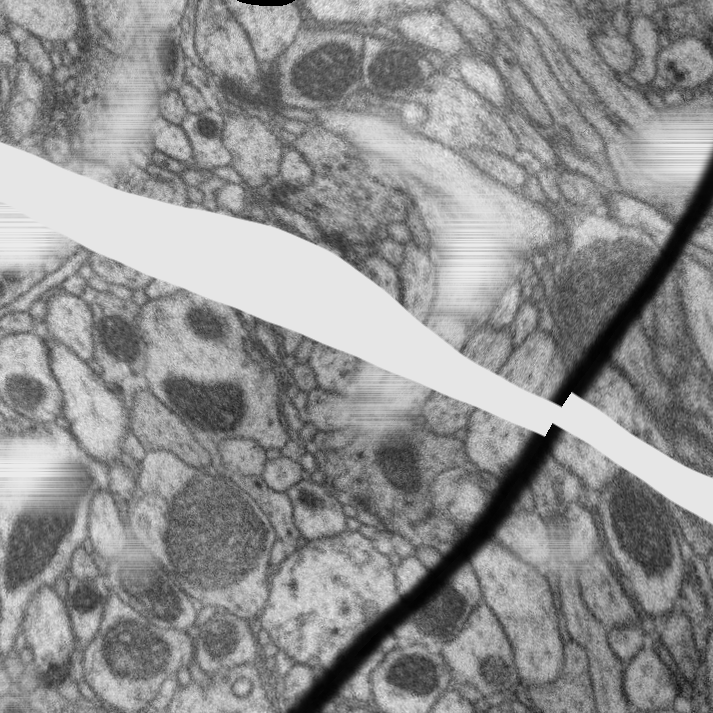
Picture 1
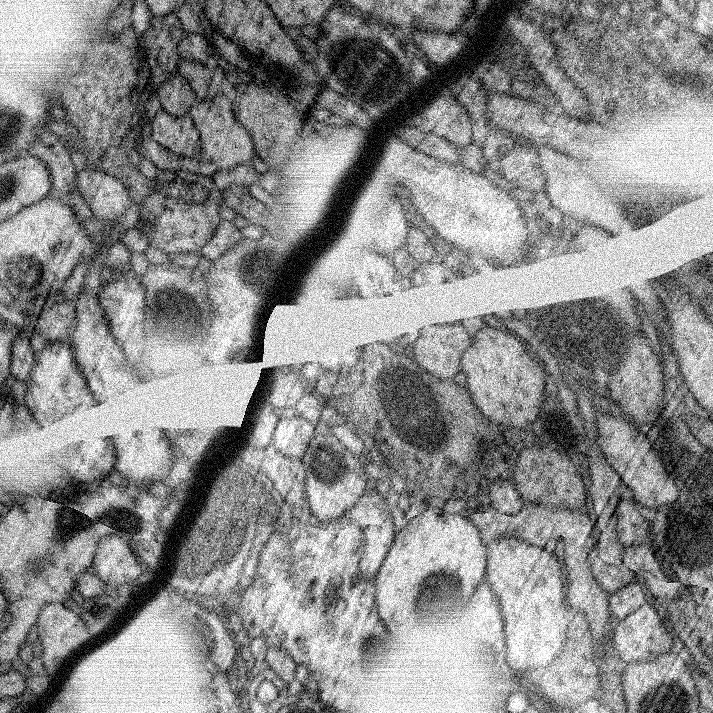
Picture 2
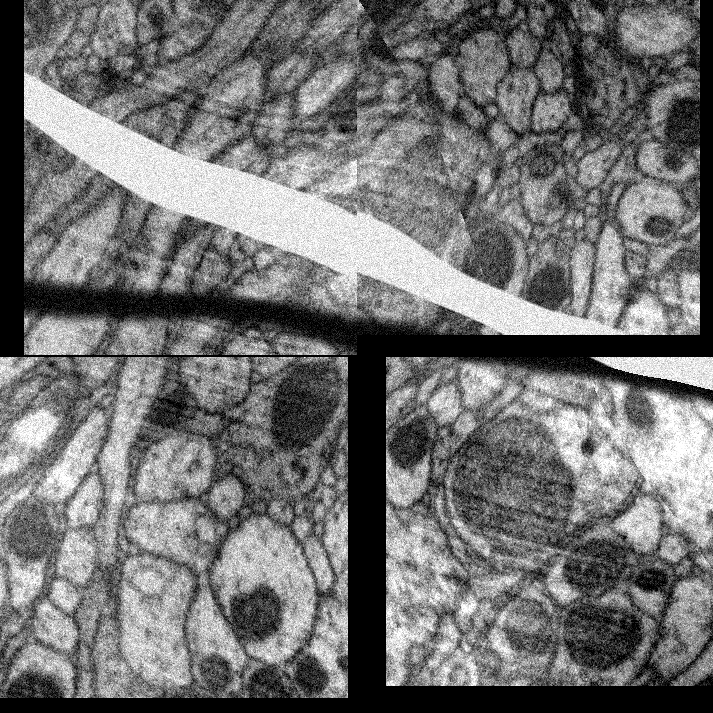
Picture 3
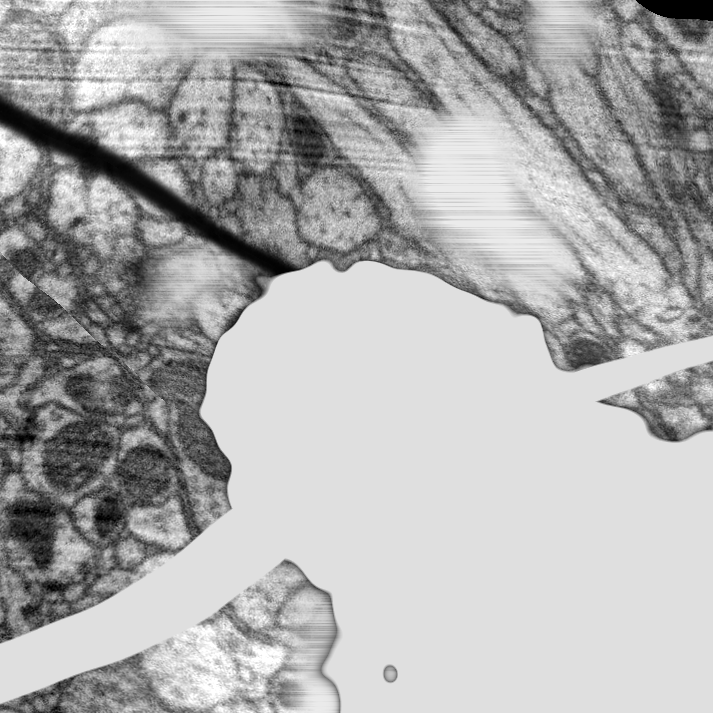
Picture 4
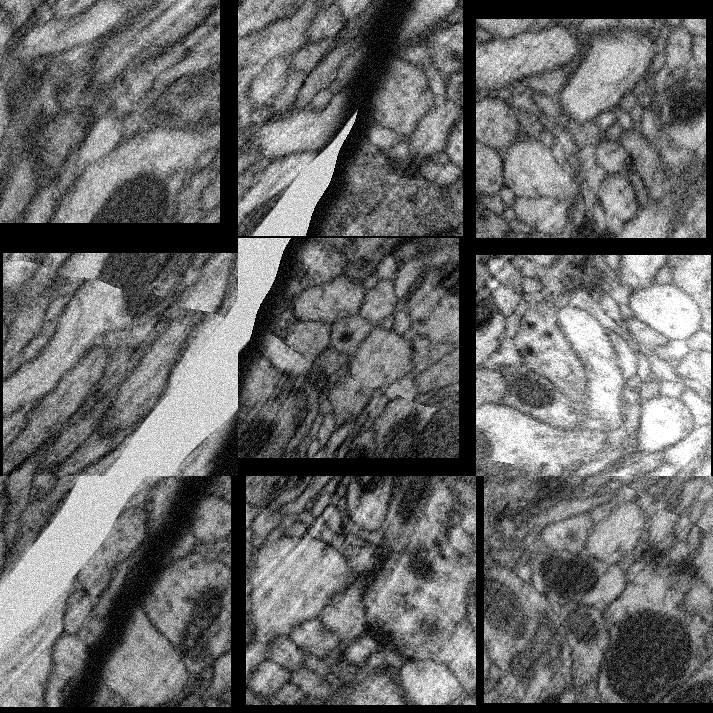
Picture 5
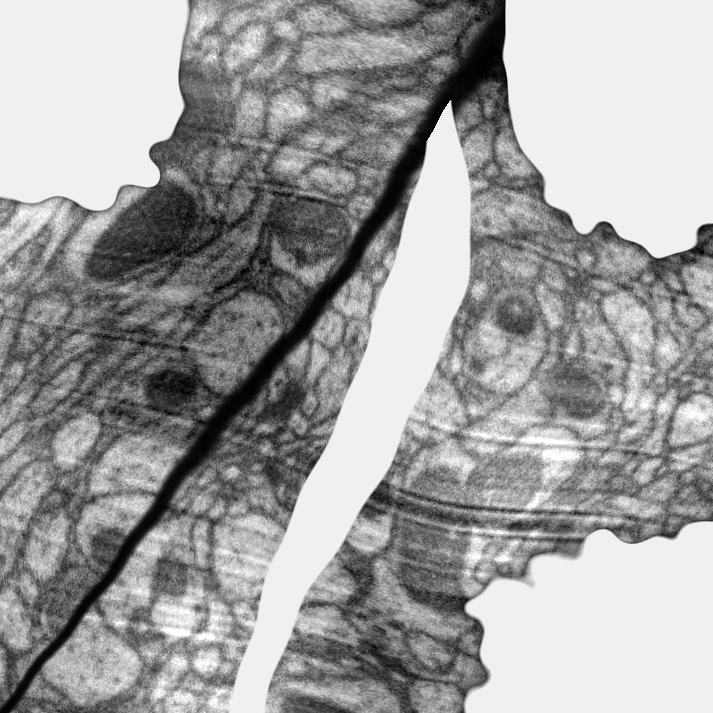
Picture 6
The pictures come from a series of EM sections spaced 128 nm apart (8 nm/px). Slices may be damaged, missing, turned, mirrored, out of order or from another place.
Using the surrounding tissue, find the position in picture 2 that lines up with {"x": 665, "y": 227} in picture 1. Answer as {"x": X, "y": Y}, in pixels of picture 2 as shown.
{"x": 636, "y": 222}

